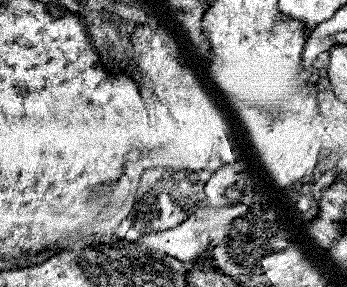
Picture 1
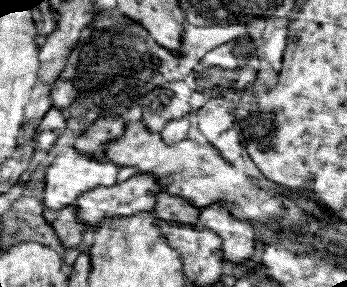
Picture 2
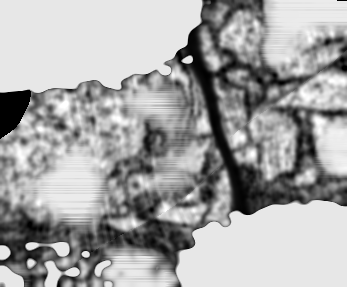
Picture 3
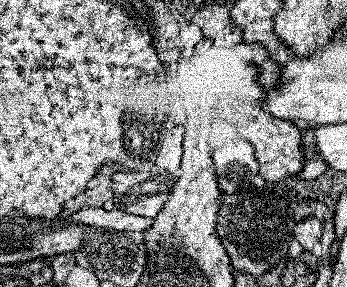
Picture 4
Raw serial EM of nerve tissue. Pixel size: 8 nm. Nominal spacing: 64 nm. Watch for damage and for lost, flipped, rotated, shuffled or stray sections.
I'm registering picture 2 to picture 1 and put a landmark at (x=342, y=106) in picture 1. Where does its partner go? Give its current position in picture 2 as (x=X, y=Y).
(x=38, y=230)

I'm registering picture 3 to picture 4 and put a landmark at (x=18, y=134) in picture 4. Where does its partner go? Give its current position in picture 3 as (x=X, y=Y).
(x=35, y=133)

